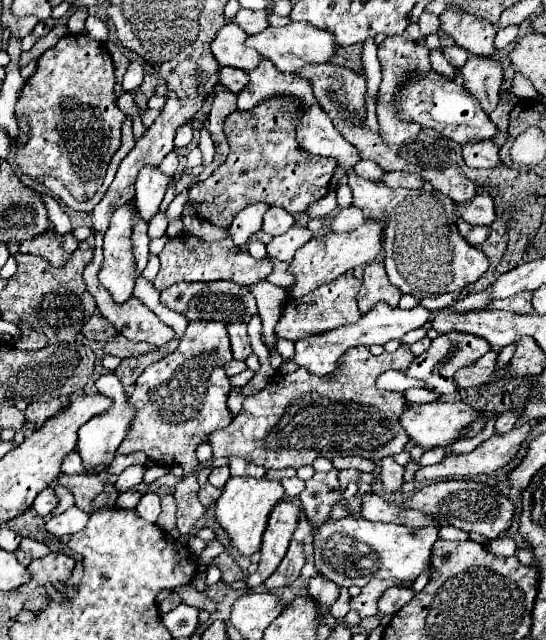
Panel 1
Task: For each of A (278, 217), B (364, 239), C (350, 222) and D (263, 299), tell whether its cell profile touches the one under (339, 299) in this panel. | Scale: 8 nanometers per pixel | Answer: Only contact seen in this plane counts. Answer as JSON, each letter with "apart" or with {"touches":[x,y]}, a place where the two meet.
{"A":"apart","B":{"touches":[316,287]},"C":"apart","D":{"touches":[278,317]}}

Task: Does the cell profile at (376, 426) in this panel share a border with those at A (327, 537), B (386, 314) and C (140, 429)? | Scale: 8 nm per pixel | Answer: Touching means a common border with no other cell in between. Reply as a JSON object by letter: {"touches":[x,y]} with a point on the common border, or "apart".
{"A":"apart","B":{"touches":[352,347]},"C":{"touches":[220,428]}}

